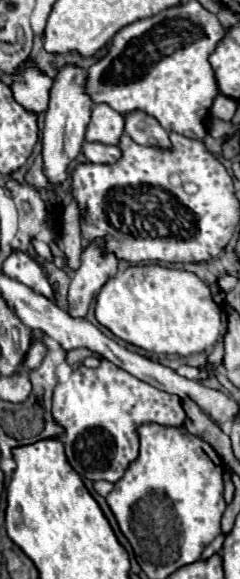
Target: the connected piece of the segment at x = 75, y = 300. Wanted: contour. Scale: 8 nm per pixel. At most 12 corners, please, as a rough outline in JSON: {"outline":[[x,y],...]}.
{"outline":[[102,238],[86,244],[68,292],[70,316],[86,316],[96,292],[118,272]]}

